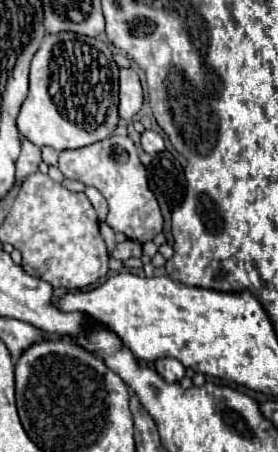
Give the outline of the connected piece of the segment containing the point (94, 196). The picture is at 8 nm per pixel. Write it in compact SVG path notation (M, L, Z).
M87 187L87 189L85 189L85 195L87 195L87 197L89 197L89 201L93 203L93 207L95 207L97 215L99 215L99 221L105 221L107 211L109 211L105 197L103 197L95 187Z

